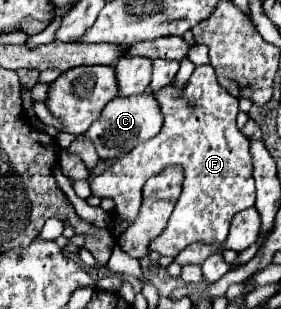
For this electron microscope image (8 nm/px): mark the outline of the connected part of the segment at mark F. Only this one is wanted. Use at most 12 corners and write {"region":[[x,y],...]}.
{"region":[[210,64],[156,96],[162,130],[96,176],[134,222],[146,180],[184,168],[176,256],[222,244],[256,200],[238,100]]}

